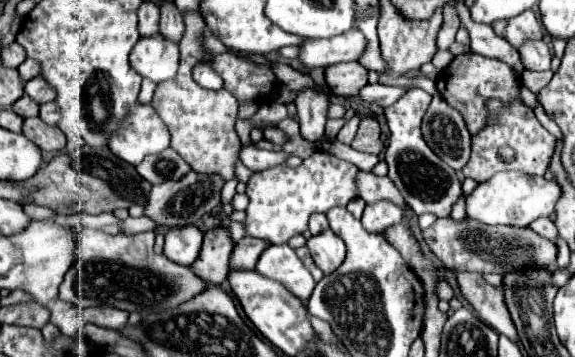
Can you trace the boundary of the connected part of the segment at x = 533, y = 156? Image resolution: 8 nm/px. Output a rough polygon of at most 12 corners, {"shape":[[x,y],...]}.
{"shape":[[486,99],[464,177],[544,175],[556,139],[524,101]]}

